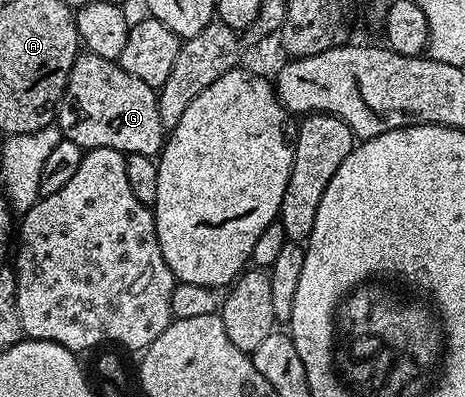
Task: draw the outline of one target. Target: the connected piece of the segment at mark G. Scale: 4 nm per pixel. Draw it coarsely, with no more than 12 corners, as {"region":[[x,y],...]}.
{"region":[[82,51],[56,125],[82,150],[156,157],[158,89]]}

